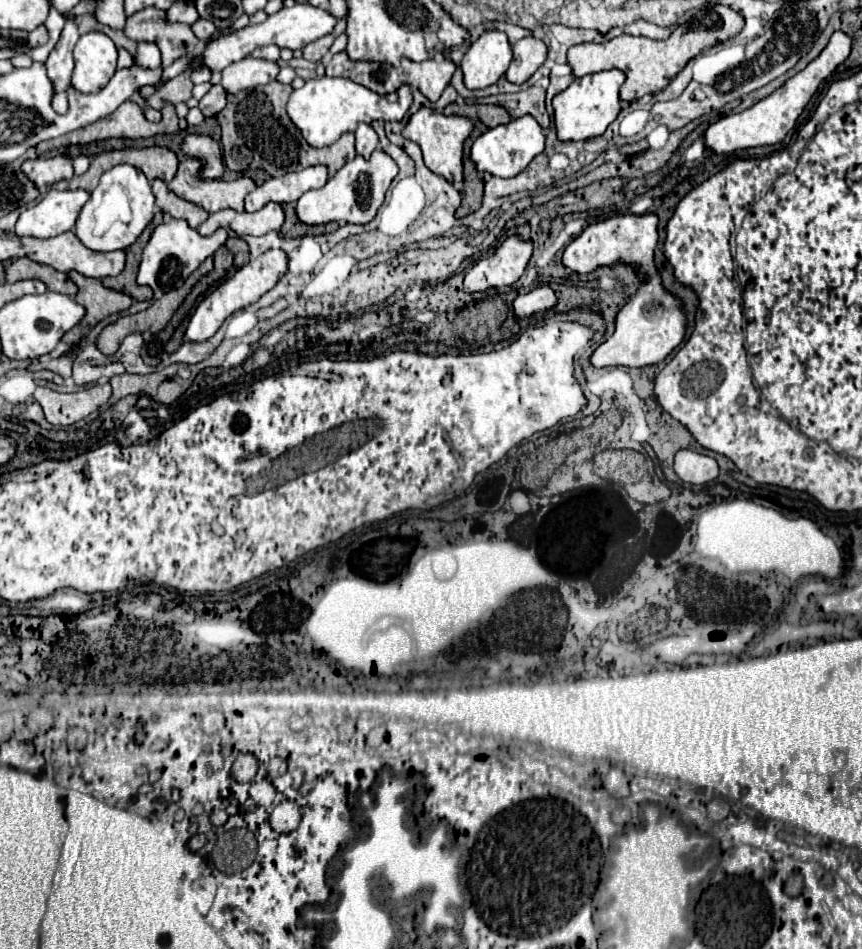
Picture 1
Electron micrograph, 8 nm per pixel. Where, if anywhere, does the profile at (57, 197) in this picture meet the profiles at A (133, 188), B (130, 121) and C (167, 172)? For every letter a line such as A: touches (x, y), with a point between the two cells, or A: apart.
A: touches (79, 211)
B: apart
C: touches (80, 189)

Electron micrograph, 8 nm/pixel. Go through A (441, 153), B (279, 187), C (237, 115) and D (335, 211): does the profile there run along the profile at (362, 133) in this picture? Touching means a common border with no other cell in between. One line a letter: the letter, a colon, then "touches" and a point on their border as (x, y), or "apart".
A: apart
B: apart
C: touches (354, 143)
D: touches (365, 157)

